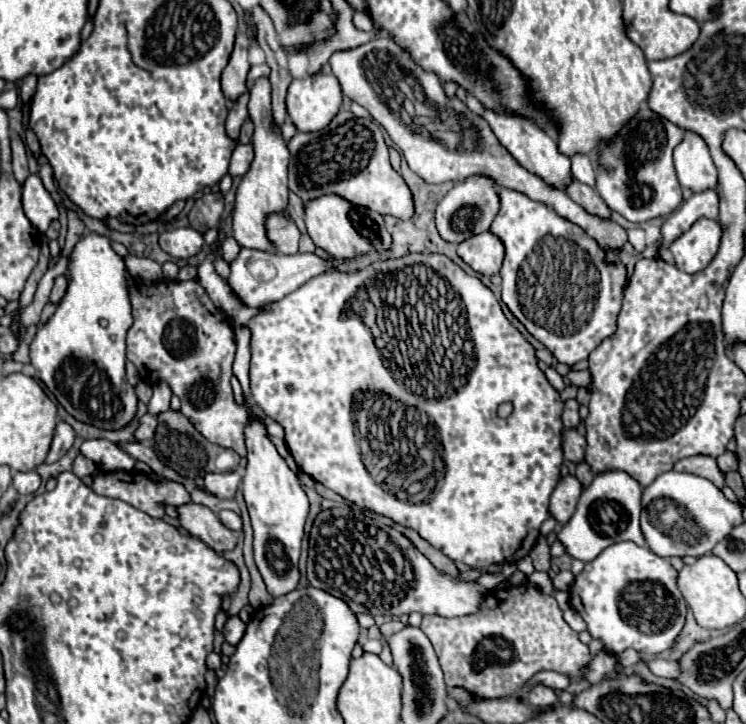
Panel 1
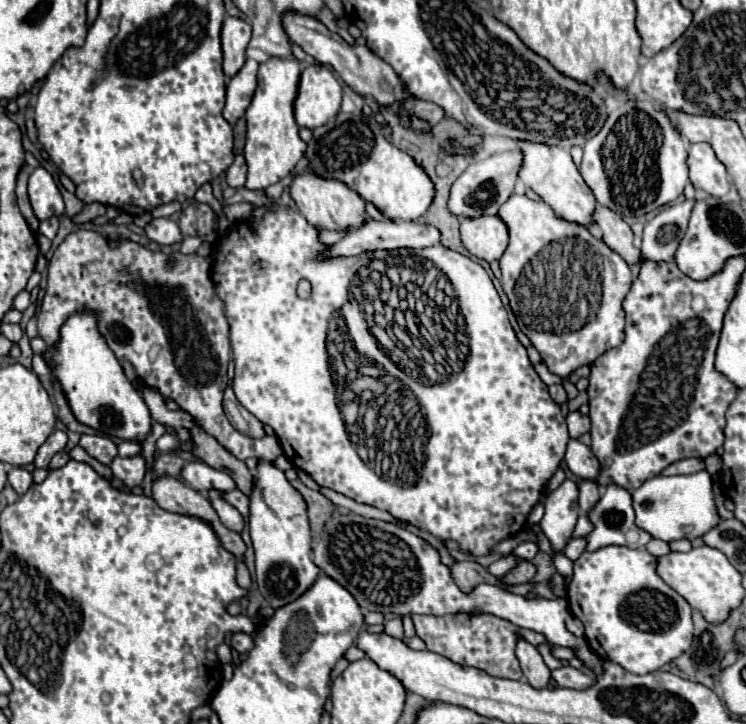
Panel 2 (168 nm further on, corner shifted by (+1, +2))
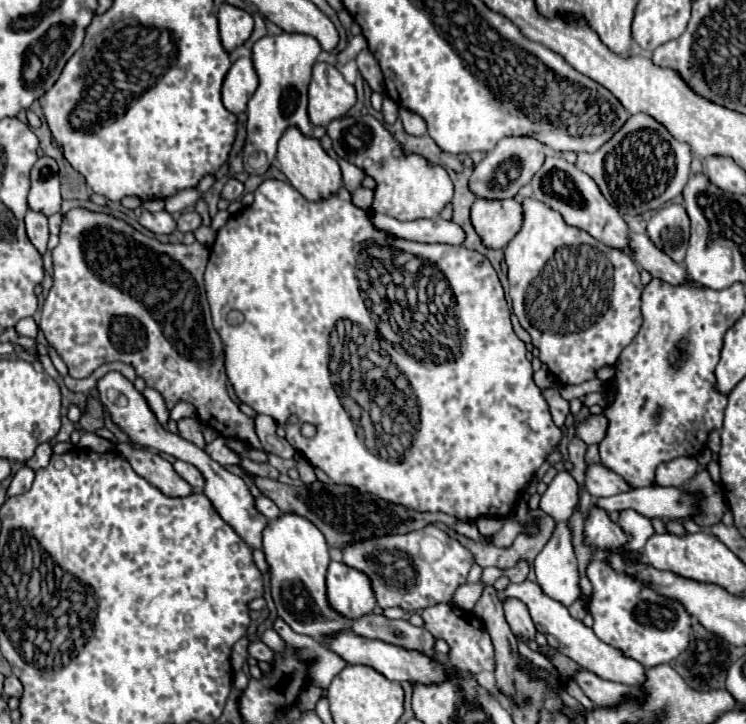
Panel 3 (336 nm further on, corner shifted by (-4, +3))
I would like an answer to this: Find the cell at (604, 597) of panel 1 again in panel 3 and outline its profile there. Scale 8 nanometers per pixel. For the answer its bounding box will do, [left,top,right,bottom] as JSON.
[587,552,691,668]

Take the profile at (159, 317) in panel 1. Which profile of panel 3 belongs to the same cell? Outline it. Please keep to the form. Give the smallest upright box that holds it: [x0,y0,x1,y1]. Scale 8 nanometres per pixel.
[39,208,261,450]

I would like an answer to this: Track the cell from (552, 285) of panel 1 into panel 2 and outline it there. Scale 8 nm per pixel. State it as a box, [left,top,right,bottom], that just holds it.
[498,193,632,377]

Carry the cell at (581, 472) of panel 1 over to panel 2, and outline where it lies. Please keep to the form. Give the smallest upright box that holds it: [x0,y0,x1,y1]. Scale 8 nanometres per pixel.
[578,479,600,511]

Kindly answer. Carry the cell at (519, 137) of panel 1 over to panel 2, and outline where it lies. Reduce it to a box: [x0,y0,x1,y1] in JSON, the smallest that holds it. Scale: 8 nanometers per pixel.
[514,139,596,227]

